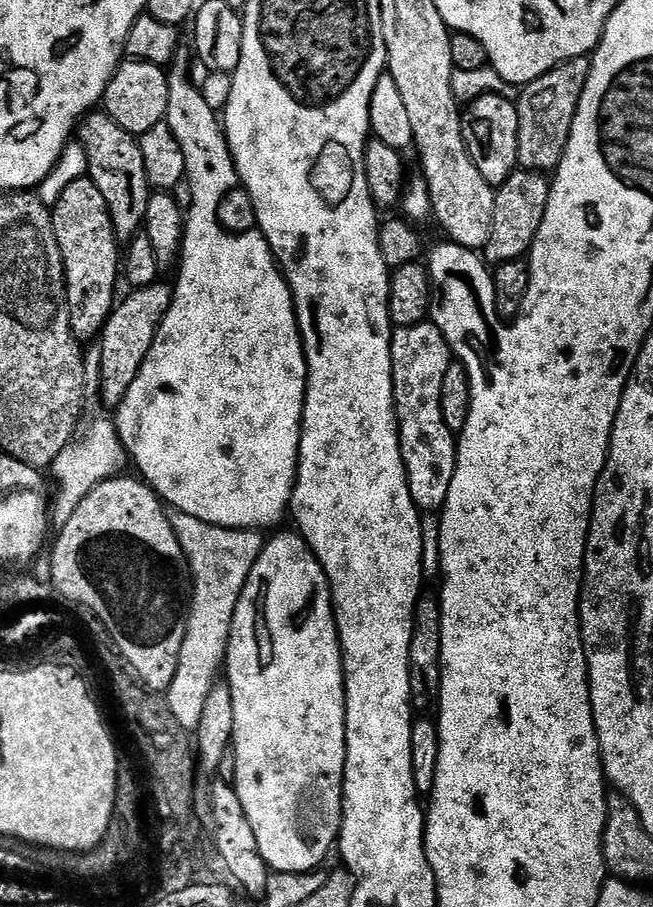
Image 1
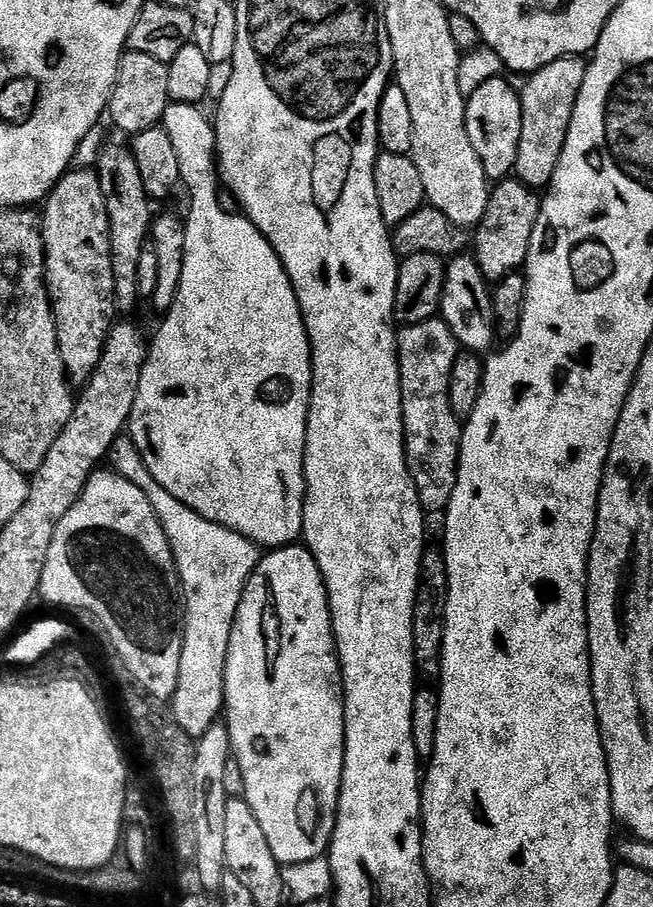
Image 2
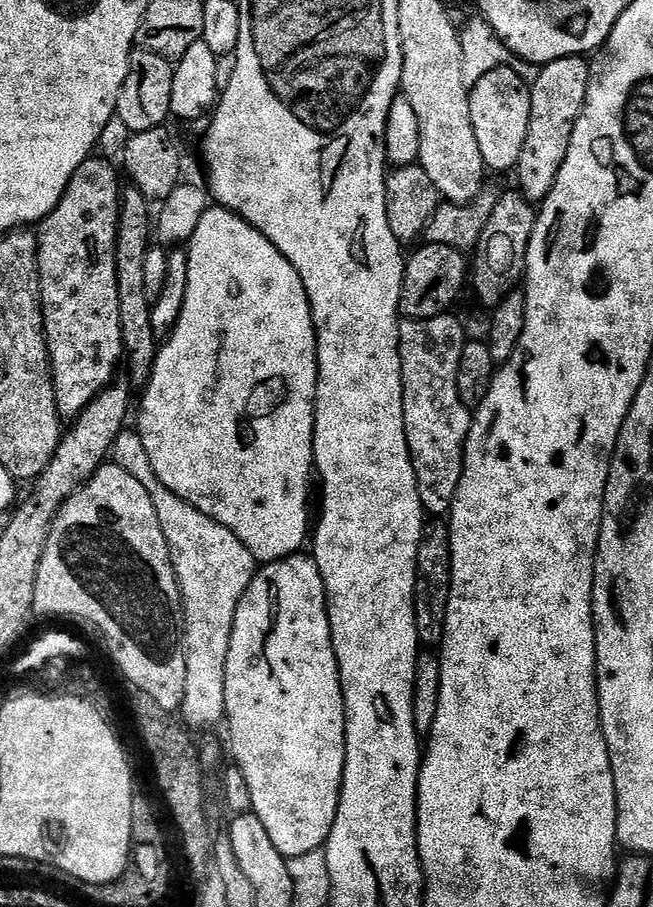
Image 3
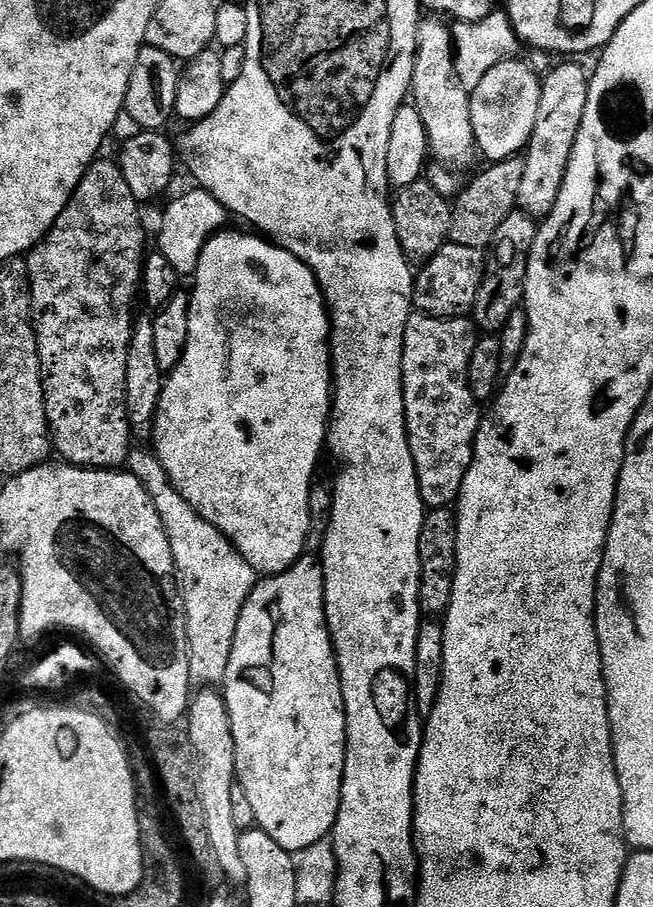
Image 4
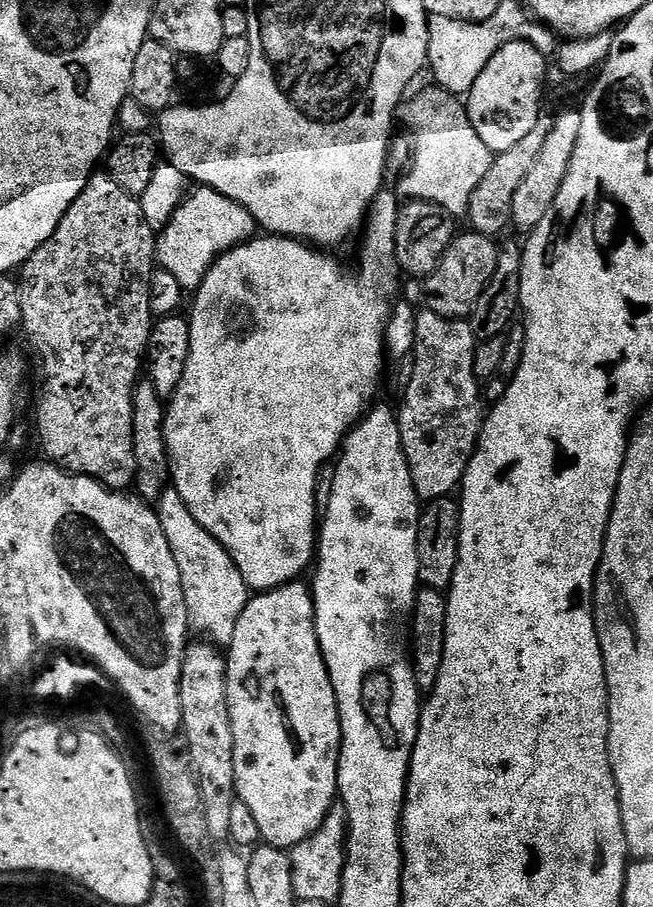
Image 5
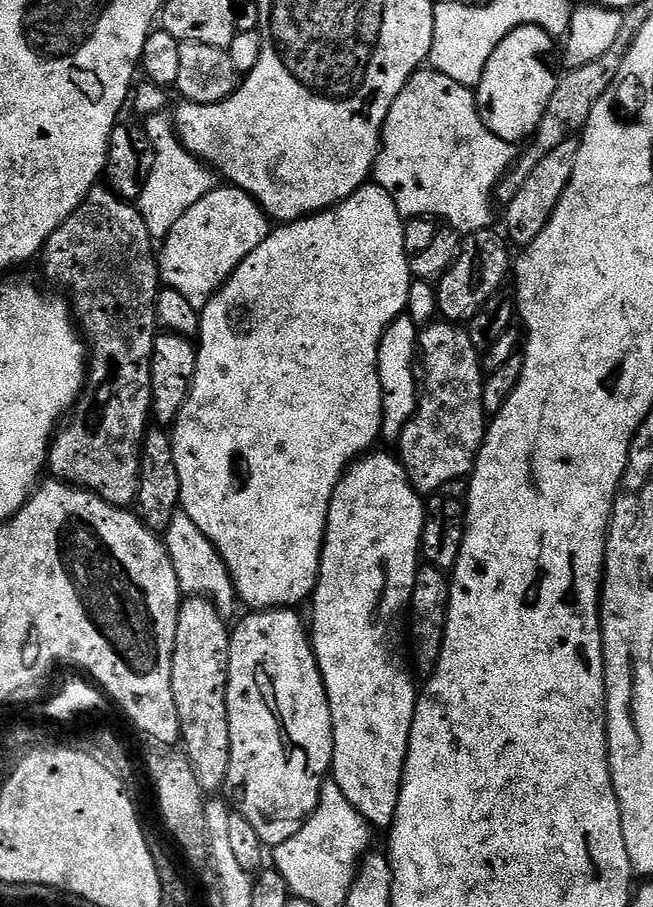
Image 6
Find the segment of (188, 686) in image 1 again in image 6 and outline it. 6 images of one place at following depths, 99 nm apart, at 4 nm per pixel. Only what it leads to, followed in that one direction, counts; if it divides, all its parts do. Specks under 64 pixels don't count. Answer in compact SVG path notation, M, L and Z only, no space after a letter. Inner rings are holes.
M181 510L177 512L167 532L163 533L162 539L168 547L170 562L174 562L174 574L178 574L181 593L185 597L209 597L215 601L225 618L231 617L231 612L235 610L236 604L238 605L236 587L226 562L222 562L210 538L206 538L206 534L202 534L202 530L198 530L198 526L194 526L194 522L190 522L188 515Z

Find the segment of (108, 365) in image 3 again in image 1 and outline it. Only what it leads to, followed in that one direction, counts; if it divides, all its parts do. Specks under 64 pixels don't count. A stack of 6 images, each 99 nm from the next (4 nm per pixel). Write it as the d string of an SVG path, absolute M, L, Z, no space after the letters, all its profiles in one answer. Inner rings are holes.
M87 178L70 182L60 201L52 208L52 221L64 263L70 330L74 330L76 339L81 342L95 341L117 303L116 276L118 280L122 272L122 252L116 249L118 241L102 190Z

